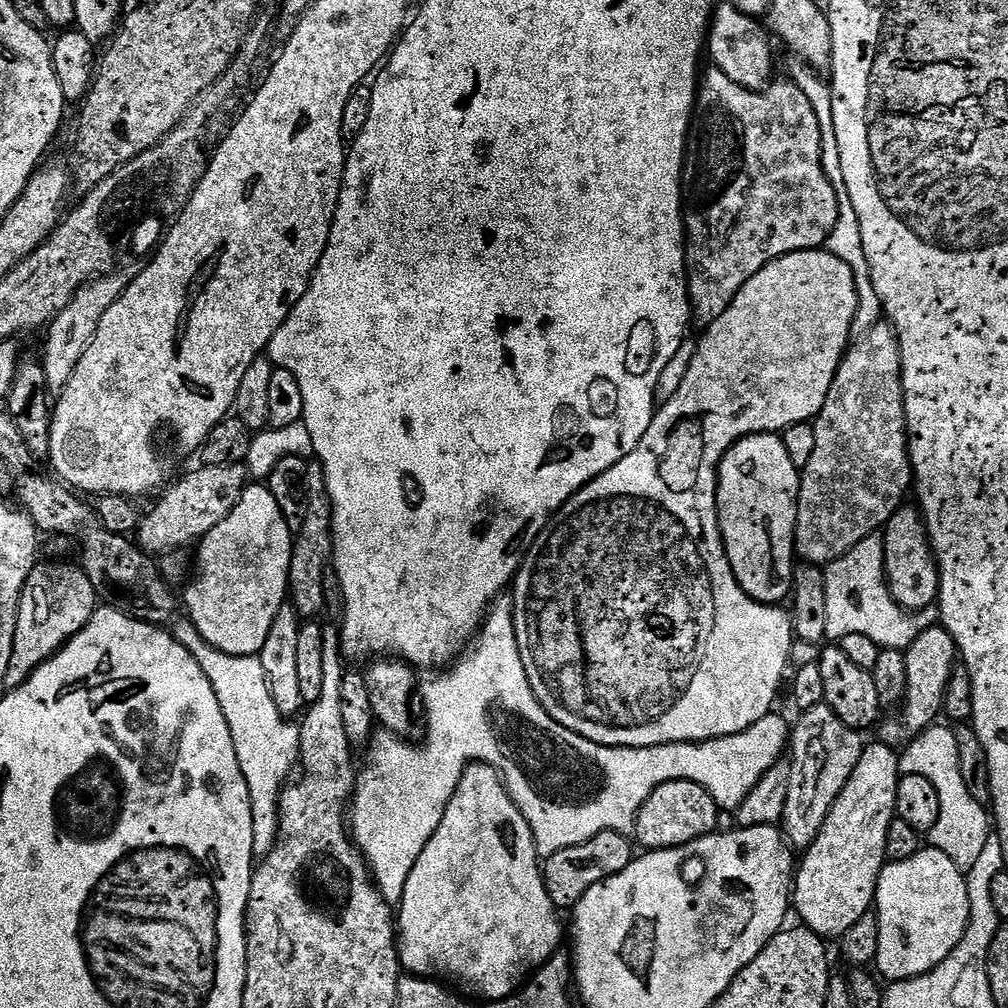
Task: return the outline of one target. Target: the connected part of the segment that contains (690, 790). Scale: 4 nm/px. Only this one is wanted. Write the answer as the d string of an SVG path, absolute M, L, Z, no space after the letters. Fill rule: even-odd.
M671 780L650 798L642 806L642 810L636 815L636 827L634 840L641 849L655 850L658 848L681 848L684 844L694 842L703 836L711 836L717 831L716 818L718 809L714 798L702 786L685 780ZM640 843L640 844L639 844Z

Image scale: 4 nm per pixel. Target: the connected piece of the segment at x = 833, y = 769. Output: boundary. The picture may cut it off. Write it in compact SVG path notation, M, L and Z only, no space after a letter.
M825 703L814 706L799 718L801 720L794 724L790 732L792 760L790 759L788 769L788 793L786 794L782 831L784 839L793 849L807 850L814 842L816 835L822 830L832 809L832 804L838 798L838 794L842 794L850 774L854 774L854 766L858 766L858 758L862 758L866 740L860 737L863 735L857 729L846 726L846 722L842 722L842 718L838 718L838 714L834 714L834 710L830 710Z

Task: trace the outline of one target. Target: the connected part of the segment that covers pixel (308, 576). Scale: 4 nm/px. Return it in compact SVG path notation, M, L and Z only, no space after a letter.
M319 462L308 464L304 475L304 491L306 518L302 518L302 526L294 532L288 571L288 596L297 616L316 618L324 608L324 571L329 571L332 555L332 503L328 497L324 468Z

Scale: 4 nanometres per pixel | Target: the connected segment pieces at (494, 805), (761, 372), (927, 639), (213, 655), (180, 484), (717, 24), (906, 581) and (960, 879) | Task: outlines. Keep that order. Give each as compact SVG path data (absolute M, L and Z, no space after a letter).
M473 762L467 765L458 782L458 790L452 795L452 801L448 804L448 809L438 830L430 838L430 842L426 842L426 850L422 850L414 870L410 870L410 878L406 878L404 897L401 898L398 905L398 951L401 969L405 973L426 980L447 982L453 989L459 990L468 998L477 996L478 999L485 1000L485 1002L504 1000L517 991L531 977L532 973L541 968L551 956L555 956L561 951L560 943L563 940L565 943L566 928L565 925L564 928L560 925L560 916L561 913L550 902L550 894L544 885L542 860L536 850L532 827L526 822L526 818L520 812L515 800L510 798L503 780L500 779L500 773L492 765L483 762Z
M820 248L786 254L762 266L762 270L758 270L758 274L754 274L754 278L750 278L742 290L738 290L734 302L726 306L722 318L703 329L704 337L696 340L694 358L690 359L690 370L686 370L682 386L678 386L674 398L657 407L646 434L642 434L642 442L638 442L638 446L626 454L626 458L574 493L538 534L524 556L520 571L516 573L516 600L511 601L512 617L528 684L554 722L602 746L653 748L663 744L701 744L704 740L742 734L742 730L754 726L754 722L773 711L772 703L780 692L780 683L784 680L784 671L792 656L792 617L783 607L751 600L736 580L724 549L724 540L720 537L720 520L716 517L716 478L725 452L730 451L739 440L762 432L780 434L795 424L815 421L826 402L826 394L830 394L834 374L844 353L848 351L853 335L852 323L857 323L862 308L862 299L856 291L858 285L850 266L846 266L846 262L832 252Z
M933 626L920 632L918 638L904 652L906 658L906 694L899 709L900 720L892 720L889 724L881 723L879 739L889 746L903 745L911 741L914 734L937 723L936 715L941 715L944 707L946 686L950 682L953 670L958 666L956 643L943 626Z
M187 618L175 621L174 635L179 644L190 650L194 662L202 666L202 674L210 678L210 686L214 686L214 694L218 694L222 714L234 738L238 766L250 790L250 806L254 818L254 853L266 854L276 843L280 826L280 794L293 775L292 767L295 769L300 759L300 729L274 706L274 698L270 698L266 682L266 670L262 670L259 655L231 656L211 648Z
M231 464L230 466L201 465L197 469L184 475L176 484L171 484L159 495L160 499L154 508L146 512L136 531L136 542L141 551L151 556L164 556L175 550L183 549L184 545L203 539L214 526L218 526L230 510L237 505L248 485L248 475L244 464Z
M726 2L715 5L708 29L706 52L712 55L711 63L714 67L722 70L730 82L751 92L762 92L773 83L771 43L769 29L759 19L742 14L742 10L734 10L734 6Z
M902 506L899 508L882 529L884 538L884 577L888 580L888 589L896 605L906 612L915 614L931 609L937 603L940 595L940 569L936 566L936 557L932 554L928 543L928 533L924 531L924 521L919 511L915 507L908 507Z
M931 846L921 847L910 858L905 860L893 860L885 863L884 868L880 871L880 881L876 883L876 903L874 905L874 915L878 926L878 954L876 955L875 971L881 977L885 976L885 981L897 982L918 979L920 976L927 975L932 972L944 961L946 957L954 950L954 946L958 946L958 942L962 942L962 934L966 934L968 923L972 921L972 903L970 902L970 894L968 893L967 875L958 866L954 866L954 862L950 862L950 858L946 858L946 854L942 854L942 850Z

